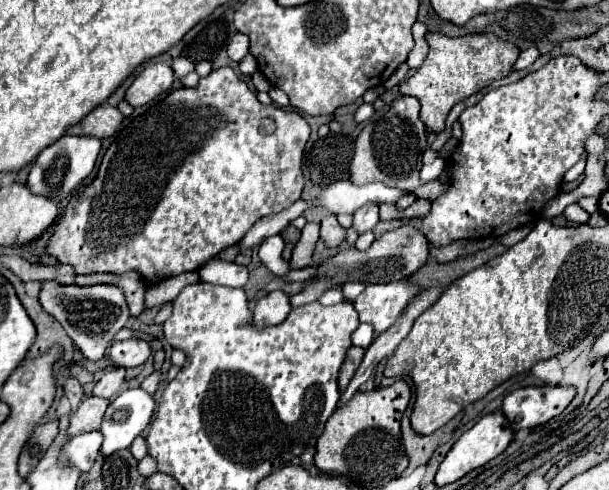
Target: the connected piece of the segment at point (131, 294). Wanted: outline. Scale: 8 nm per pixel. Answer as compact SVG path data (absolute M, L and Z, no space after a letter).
M127 271L123 275L115 273L89 273L89 275L77 275L77 285L93 285L93 283L113 284L123 287L129 312L133 317L139 317L145 307L145 287L141 283L139 271Z

